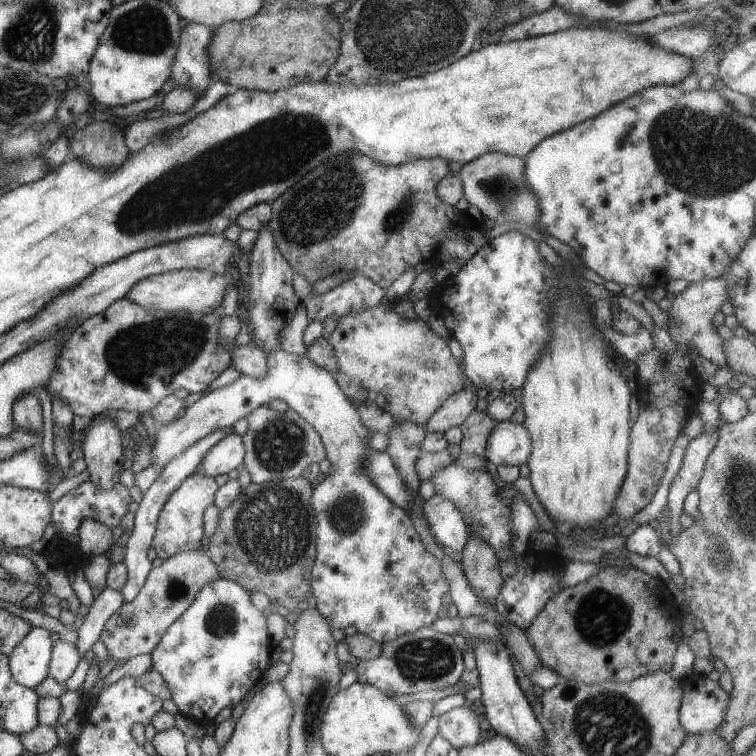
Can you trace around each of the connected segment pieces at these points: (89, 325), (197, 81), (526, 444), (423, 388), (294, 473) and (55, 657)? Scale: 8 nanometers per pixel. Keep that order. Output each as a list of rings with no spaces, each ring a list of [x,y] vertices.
[[[123,297],[114,300],[111,304],[99,312],[85,320],[82,320],[73,331],[65,336],[65,342],[61,342],[61,346],[57,348],[57,364],[56,370],[49,374],[49,380],[45,382],[45,392],[50,398],[56,397],[67,403],[67,407],[75,416],[84,416],[88,420],[93,416],[104,412],[105,410],[127,410],[127,412],[149,412],[161,398],[170,395],[174,390],[183,388],[187,392],[202,392],[214,378],[217,378],[223,370],[229,368],[231,360],[229,354],[231,349],[227,346],[221,346],[217,340],[217,328],[219,328],[219,320],[221,320],[221,309],[209,310],[209,314],[197,314],[197,312],[183,312],[179,310],[176,313],[168,313],[160,310],[145,310],[142,306],[129,302]]]
[[[187,23],[180,30],[168,78],[173,84],[193,88],[195,92],[201,92],[201,95],[204,93],[203,90],[214,79],[207,62],[207,46],[213,31],[201,23]]]
[[[501,421],[493,426],[487,437],[484,458],[493,467],[519,466],[531,452],[531,438],[521,423]]]
[[[377,305],[357,314],[346,314],[339,318],[331,335],[327,339],[337,358],[337,370],[334,379],[343,394],[356,407],[360,404],[373,404],[382,412],[387,412],[397,422],[417,422],[424,424],[453,394],[463,389],[463,371],[451,354],[447,340],[435,335],[428,323],[414,318],[401,318],[387,306]]]
[[[261,404],[245,416],[247,430],[240,436],[244,448],[241,466],[249,473],[250,482],[260,485],[299,477],[306,466],[325,458],[325,447],[313,426],[289,408],[277,412],[268,405]]]
[[[57,641],[51,649],[50,660],[47,668],[47,677],[53,678],[59,684],[64,683],[79,664],[81,656],[74,644]]]

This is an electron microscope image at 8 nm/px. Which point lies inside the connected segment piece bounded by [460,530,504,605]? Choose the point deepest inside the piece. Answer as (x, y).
(480, 567)

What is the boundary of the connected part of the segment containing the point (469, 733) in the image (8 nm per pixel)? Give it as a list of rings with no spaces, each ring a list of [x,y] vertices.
[[[462,705],[440,714],[435,726],[437,732],[458,750],[480,740],[479,735],[484,731],[479,728],[479,723],[481,720],[473,714],[473,708]]]

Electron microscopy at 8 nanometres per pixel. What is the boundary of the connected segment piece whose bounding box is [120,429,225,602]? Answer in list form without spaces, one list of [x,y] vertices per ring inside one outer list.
[[[225,429],[214,430],[207,434],[207,436],[201,438],[201,440],[193,442],[191,446],[187,446],[181,454],[177,454],[175,458],[171,458],[171,460],[161,468],[159,476],[155,478],[155,481],[147,488],[145,493],[142,493],[141,500],[139,500],[138,503],[138,508],[134,513],[133,528],[130,531],[129,538],[125,544],[126,548],[124,549],[122,560],[127,570],[125,586],[120,590],[124,602],[131,602],[131,600],[137,596],[137,592],[141,590],[141,586],[145,582],[147,574],[149,574],[149,571],[152,569],[151,563],[149,559],[147,559],[147,550],[149,550],[154,535],[159,511],[163,508],[163,505],[167,502],[167,498],[173,494],[173,491],[177,486],[179,486],[179,484],[181,484],[181,482],[183,482],[187,476],[193,473],[193,470],[197,468],[197,464],[199,464],[201,458],[205,456],[205,452],[207,452],[213,444],[217,444],[221,438],[224,438],[224,436]]]

